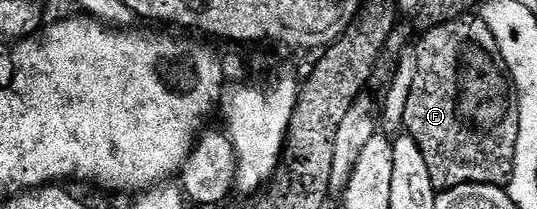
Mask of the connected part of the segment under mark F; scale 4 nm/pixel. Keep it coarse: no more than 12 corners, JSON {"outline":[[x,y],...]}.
{"outline":[[482,17],[414,47],[403,126],[436,191],[515,168],[519,101]]}

